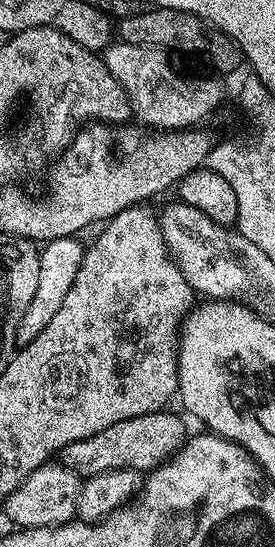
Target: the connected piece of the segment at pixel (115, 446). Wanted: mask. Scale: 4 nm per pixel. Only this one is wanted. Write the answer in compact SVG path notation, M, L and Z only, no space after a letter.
M165 408L146 416L134 416L134 420L118 420L118 424L110 424L110 428L102 428L102 432L98 432L94 436L86 436L86 440L71 442L68 447L60 451L58 455L59 465L68 466L84 480L94 477L98 473L106 473L111 470L151 472L176 455L186 441L183 420L178 415L171 414L170 411L171 409Z

